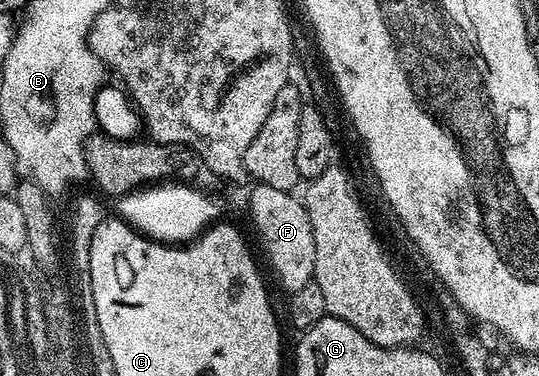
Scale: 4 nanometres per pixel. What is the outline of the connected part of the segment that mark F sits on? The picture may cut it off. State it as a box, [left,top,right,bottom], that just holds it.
[249,183,315,293]

